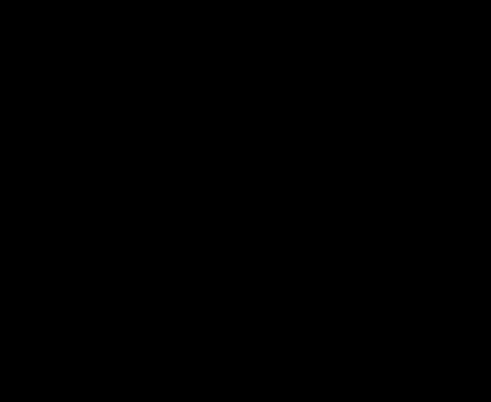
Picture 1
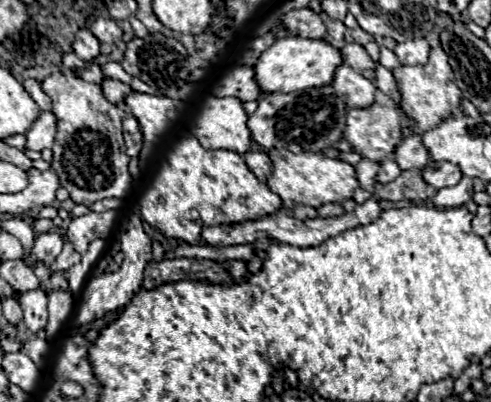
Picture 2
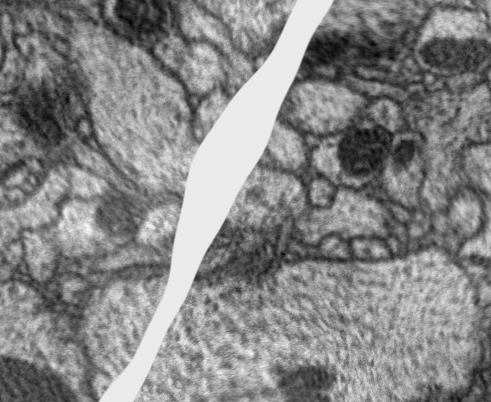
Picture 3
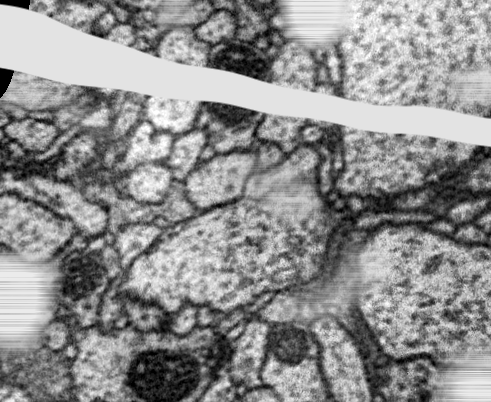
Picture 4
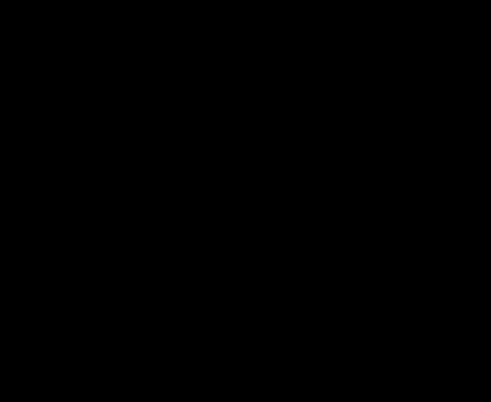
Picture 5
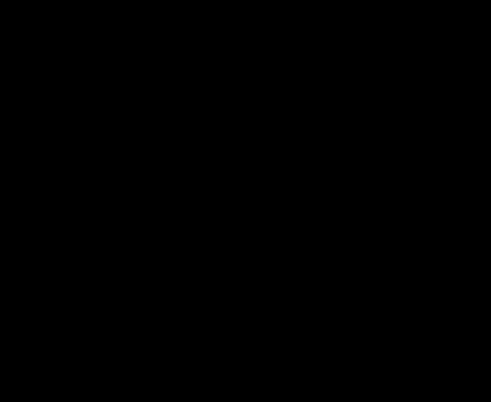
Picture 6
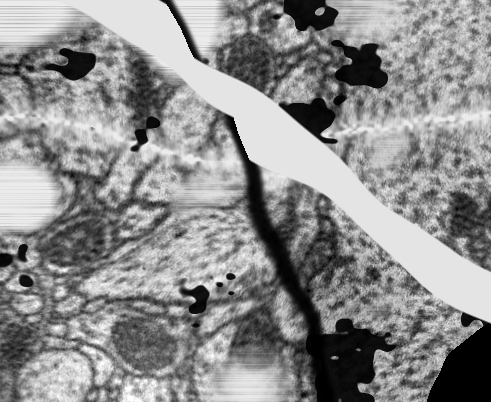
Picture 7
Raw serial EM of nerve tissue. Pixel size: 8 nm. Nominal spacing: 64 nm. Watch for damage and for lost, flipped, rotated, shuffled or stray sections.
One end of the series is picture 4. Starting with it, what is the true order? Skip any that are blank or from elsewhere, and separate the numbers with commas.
4, 2, 7, 3

